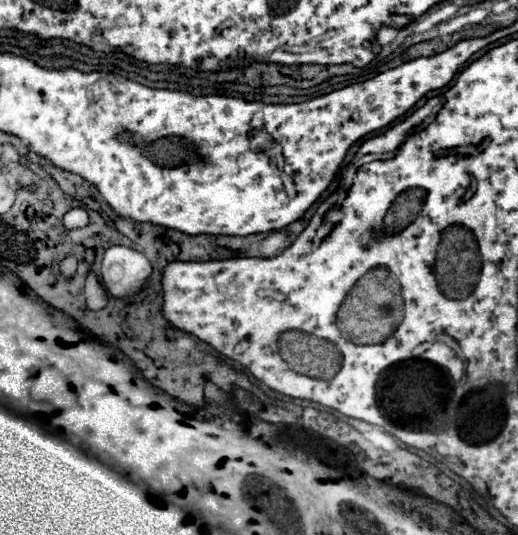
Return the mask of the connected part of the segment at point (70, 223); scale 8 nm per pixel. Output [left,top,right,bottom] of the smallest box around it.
[64,209,88,229]

